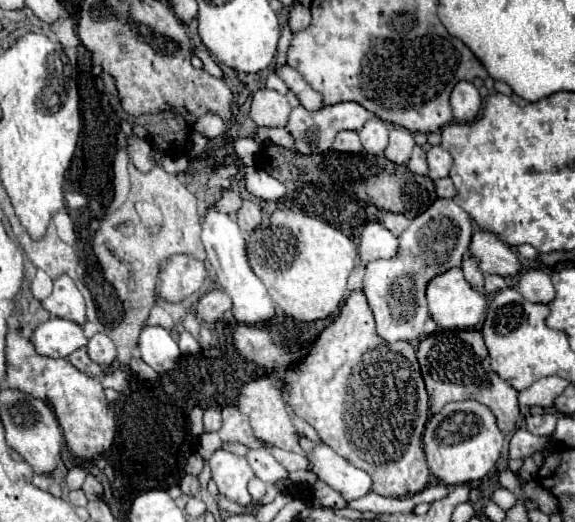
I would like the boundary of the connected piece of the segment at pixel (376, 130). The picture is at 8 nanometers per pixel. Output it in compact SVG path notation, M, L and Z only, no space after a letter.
M367 120L363 130L359 132L359 138L363 142L363 148L371 154L383 154L387 148L387 138L389 138L389 126L383 120Z

